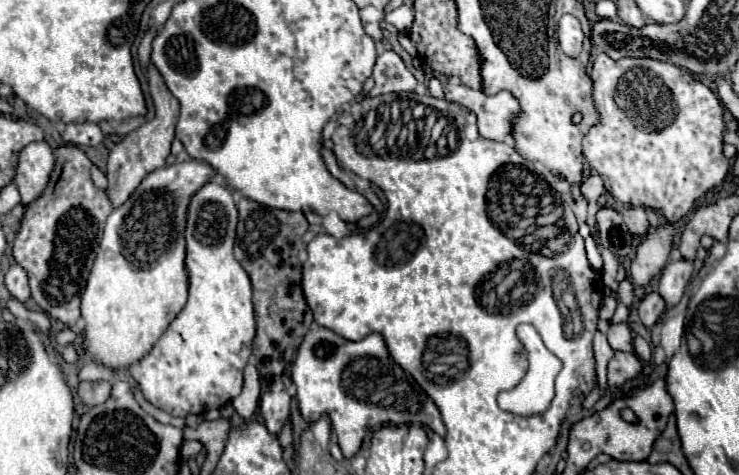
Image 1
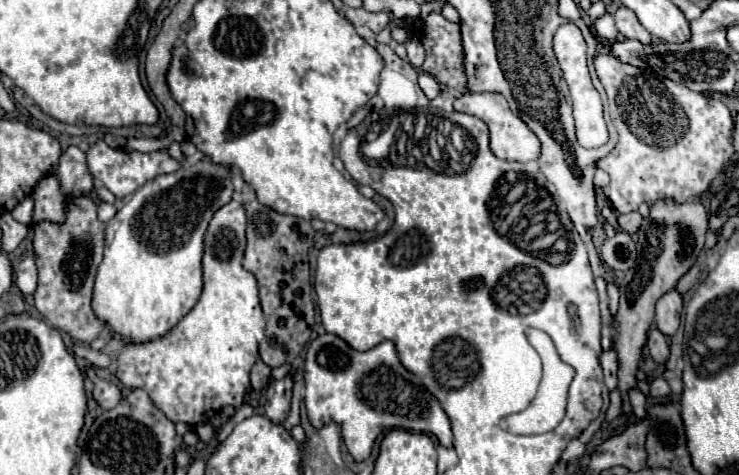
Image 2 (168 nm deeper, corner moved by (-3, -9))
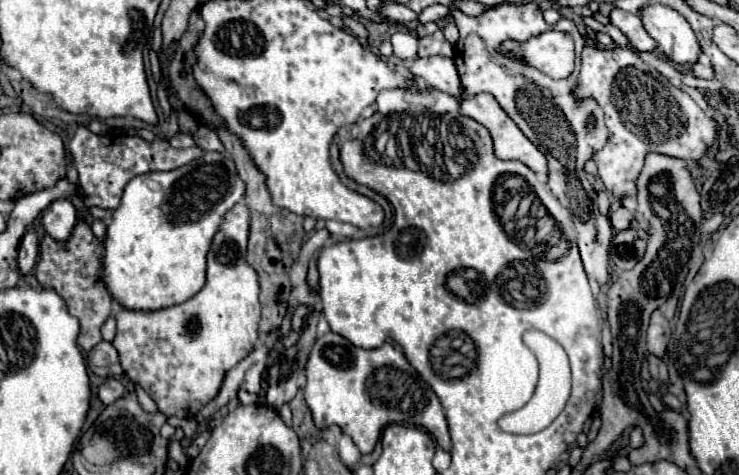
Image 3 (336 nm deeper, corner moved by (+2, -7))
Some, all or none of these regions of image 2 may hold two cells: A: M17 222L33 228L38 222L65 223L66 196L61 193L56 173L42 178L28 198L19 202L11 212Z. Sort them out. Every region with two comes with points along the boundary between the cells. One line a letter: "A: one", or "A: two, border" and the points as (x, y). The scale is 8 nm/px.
A: two, border (30, 194), (33, 199), (32, 221), (34, 223)

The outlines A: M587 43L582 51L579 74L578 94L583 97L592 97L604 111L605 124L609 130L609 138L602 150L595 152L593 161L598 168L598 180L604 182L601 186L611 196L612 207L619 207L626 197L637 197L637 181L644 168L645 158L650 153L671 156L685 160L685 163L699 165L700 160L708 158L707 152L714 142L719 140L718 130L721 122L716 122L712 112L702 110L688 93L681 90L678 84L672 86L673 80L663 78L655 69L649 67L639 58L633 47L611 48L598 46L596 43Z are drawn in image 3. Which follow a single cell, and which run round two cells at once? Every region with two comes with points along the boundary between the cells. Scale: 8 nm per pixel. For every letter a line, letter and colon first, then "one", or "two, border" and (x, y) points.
A: one

